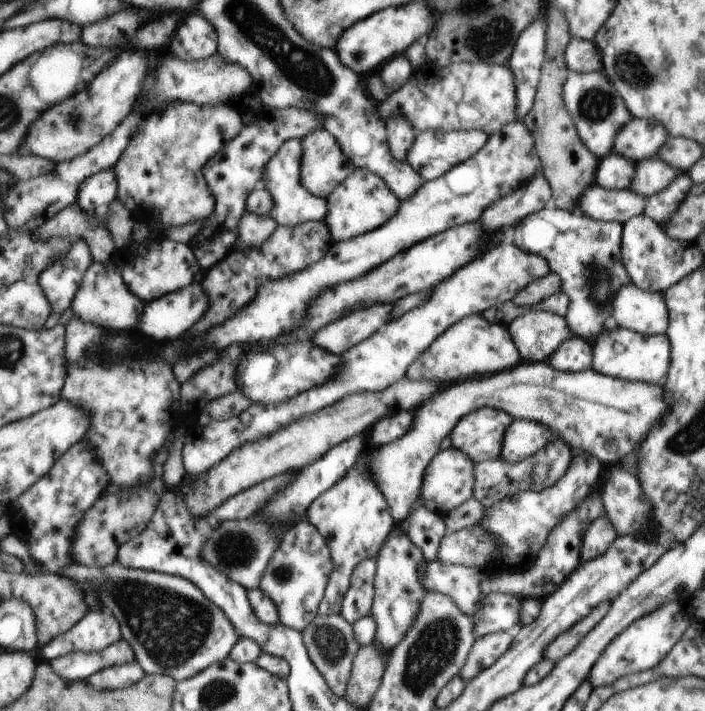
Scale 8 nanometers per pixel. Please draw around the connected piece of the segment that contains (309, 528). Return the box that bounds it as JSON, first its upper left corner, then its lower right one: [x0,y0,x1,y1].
[260,517,333,634]

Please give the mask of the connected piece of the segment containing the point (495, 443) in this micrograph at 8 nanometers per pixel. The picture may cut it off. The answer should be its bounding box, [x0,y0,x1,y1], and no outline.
[448,407,512,463]

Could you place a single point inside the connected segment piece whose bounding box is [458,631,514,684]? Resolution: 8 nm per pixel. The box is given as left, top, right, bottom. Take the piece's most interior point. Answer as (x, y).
(487, 649)

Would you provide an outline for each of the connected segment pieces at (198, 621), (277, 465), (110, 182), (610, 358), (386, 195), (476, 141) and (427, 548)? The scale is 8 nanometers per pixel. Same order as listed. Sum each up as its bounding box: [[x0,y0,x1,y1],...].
[[58,560,241,682],[180,378,444,520],[77,170,119,215],[587,324,671,384],[325,169,399,241],[405,129,488,181],[404,506,446,562]]

